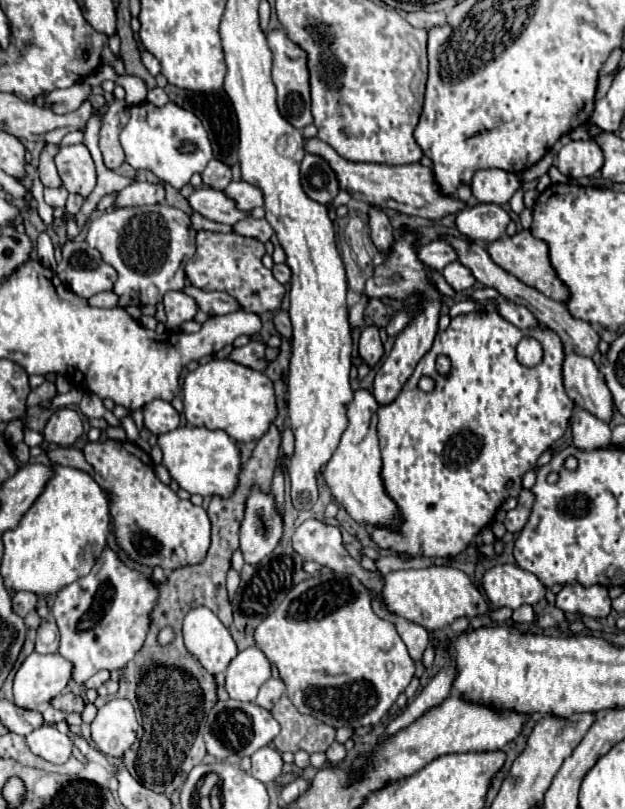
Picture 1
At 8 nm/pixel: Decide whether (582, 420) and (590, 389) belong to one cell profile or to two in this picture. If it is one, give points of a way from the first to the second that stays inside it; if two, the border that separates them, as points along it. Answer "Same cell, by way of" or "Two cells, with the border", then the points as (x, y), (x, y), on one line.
Two cells, with the border (576, 406), (585, 408), (587, 411), (589, 411), (589, 413), (596, 415), (597, 419), (600, 419), (601, 421), (604, 421), (605, 423), (609, 424)

